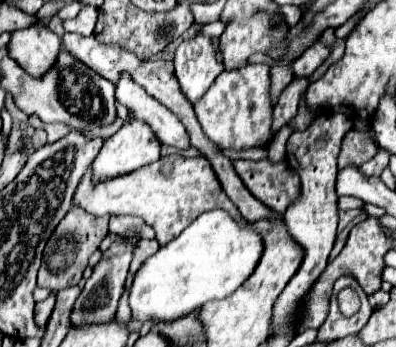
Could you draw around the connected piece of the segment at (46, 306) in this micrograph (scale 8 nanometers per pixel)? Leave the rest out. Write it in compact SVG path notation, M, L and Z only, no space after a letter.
M50 294L50 296L48 296L46 300L42 300L42 302L36 302L36 322L38 322L40 326L44 326L44 324L48 322L48 318L50 318L52 310L54 310L54 294Z

